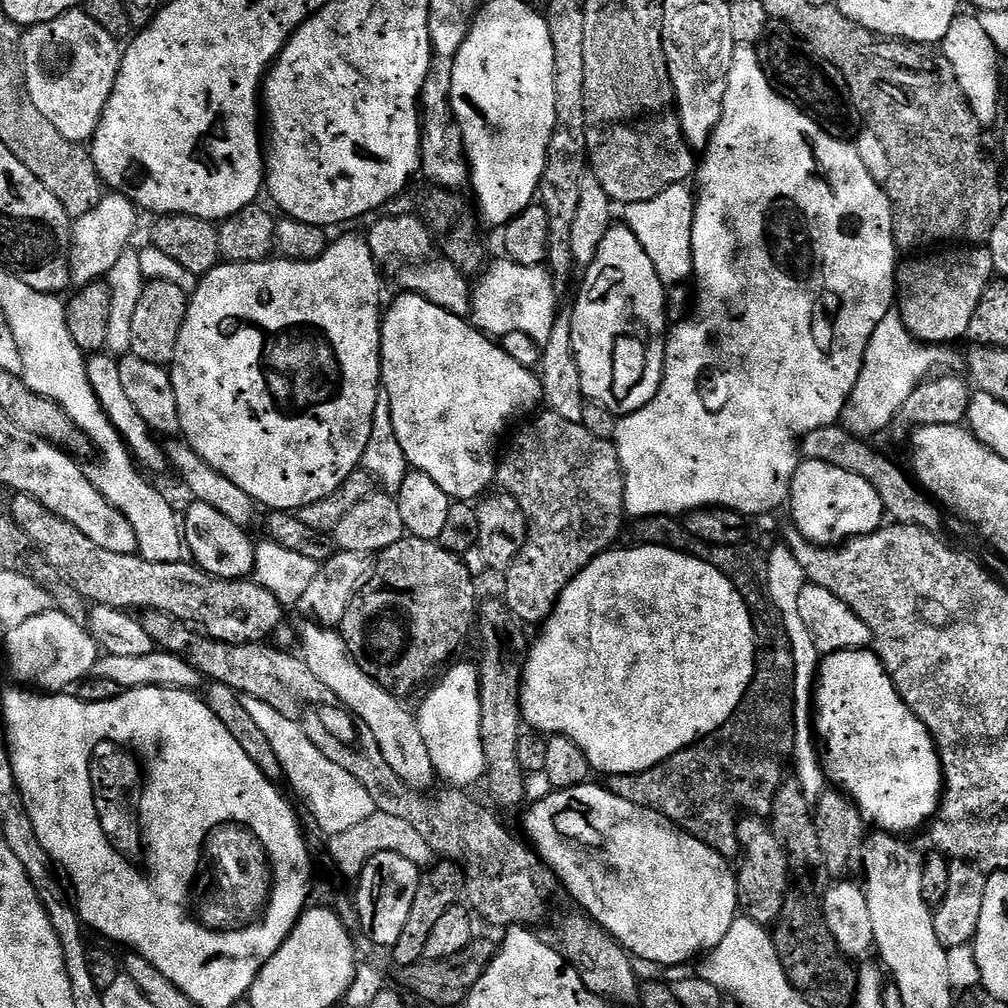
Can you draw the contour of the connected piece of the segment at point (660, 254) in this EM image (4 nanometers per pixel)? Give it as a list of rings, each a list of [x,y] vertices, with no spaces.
[[[687,183],[671,184],[646,202],[634,202],[623,209],[623,223],[634,230],[642,250],[654,264],[664,285],[683,284],[692,276],[692,231],[696,217],[696,197]]]

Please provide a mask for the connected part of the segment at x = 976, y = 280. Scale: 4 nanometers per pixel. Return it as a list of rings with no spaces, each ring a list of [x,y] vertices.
[[[960,246],[955,250],[940,250],[937,256],[924,256],[905,264],[903,261],[897,267],[895,307],[909,334],[923,344],[952,346],[955,340],[963,341],[984,289],[994,279],[995,266],[988,246]]]

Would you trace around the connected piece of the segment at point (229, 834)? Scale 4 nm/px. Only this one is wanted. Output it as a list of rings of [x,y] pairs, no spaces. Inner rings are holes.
[[[220,820],[220,824],[212,824],[208,832],[204,832],[204,840],[200,840],[200,848],[196,852],[204,852],[204,878],[200,880],[200,896],[204,896],[204,920],[208,924],[222,924],[236,922],[236,926],[253,923],[263,913],[269,896],[272,895],[272,865],[268,859],[268,852],[261,848],[260,839],[252,824],[248,820]]]

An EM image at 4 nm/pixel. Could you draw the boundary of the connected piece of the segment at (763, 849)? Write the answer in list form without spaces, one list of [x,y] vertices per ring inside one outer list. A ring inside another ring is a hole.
[[[745,815],[736,825],[735,843],[740,843],[740,868],[735,869],[739,911],[765,926],[775,925],[785,911],[784,895],[790,885],[788,863],[772,836],[769,825],[759,816]]]

